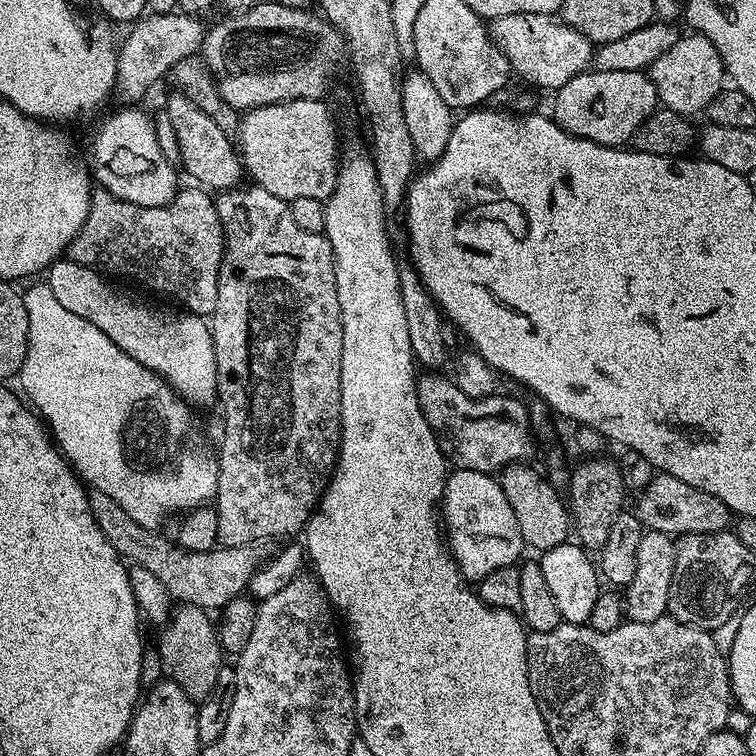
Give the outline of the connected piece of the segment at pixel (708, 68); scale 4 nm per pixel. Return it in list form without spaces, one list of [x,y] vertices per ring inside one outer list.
[[[681,35],[680,40],[658,57],[650,67],[650,75],[656,87],[657,101],[663,107],[674,110],[679,116],[689,118],[695,117],[695,112],[703,113],[708,103],[726,84],[724,63],[718,50],[705,36],[691,35]]]

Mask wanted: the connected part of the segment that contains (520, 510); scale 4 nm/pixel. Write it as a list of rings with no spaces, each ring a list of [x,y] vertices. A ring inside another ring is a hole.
[[[517,462],[503,469],[498,479],[514,510],[514,518],[518,518],[518,530],[529,549],[537,548],[537,553],[542,554],[569,539],[570,517],[567,505],[563,497],[556,494],[557,487],[545,473],[543,476],[542,473],[535,472],[528,462]]]

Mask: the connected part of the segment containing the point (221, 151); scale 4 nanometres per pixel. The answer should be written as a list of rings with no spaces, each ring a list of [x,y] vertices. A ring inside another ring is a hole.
[[[173,91],[172,97],[168,100],[166,115],[170,126],[174,126],[174,138],[178,138],[178,150],[180,151],[180,164],[190,175],[193,176],[197,185],[205,189],[232,190],[245,179],[246,173],[240,158],[237,145],[229,133],[224,132],[190,98],[186,98],[181,92]],[[240,180],[240,181],[239,181]]]

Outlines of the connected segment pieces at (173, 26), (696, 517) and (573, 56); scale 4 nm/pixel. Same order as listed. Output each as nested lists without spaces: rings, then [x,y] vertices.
[[[158,12],[145,15],[127,29],[128,37],[122,40],[116,58],[117,93],[124,92],[125,101],[140,102],[144,92],[148,92],[160,79],[167,77],[172,67],[182,58],[190,58],[201,51],[205,25],[200,25],[195,15],[181,12]]]
[[[653,475],[652,480],[635,498],[634,511],[641,525],[649,532],[664,532],[667,536],[679,538],[686,534],[714,534],[729,531],[734,514],[714,494],[706,490],[698,490],[694,486],[686,486],[682,478]]]
[[[506,14],[491,21],[490,31],[492,41],[502,50],[502,54],[506,54],[511,71],[515,75],[517,72],[528,86],[536,90],[560,88],[593,63],[592,41],[555,15]]]

